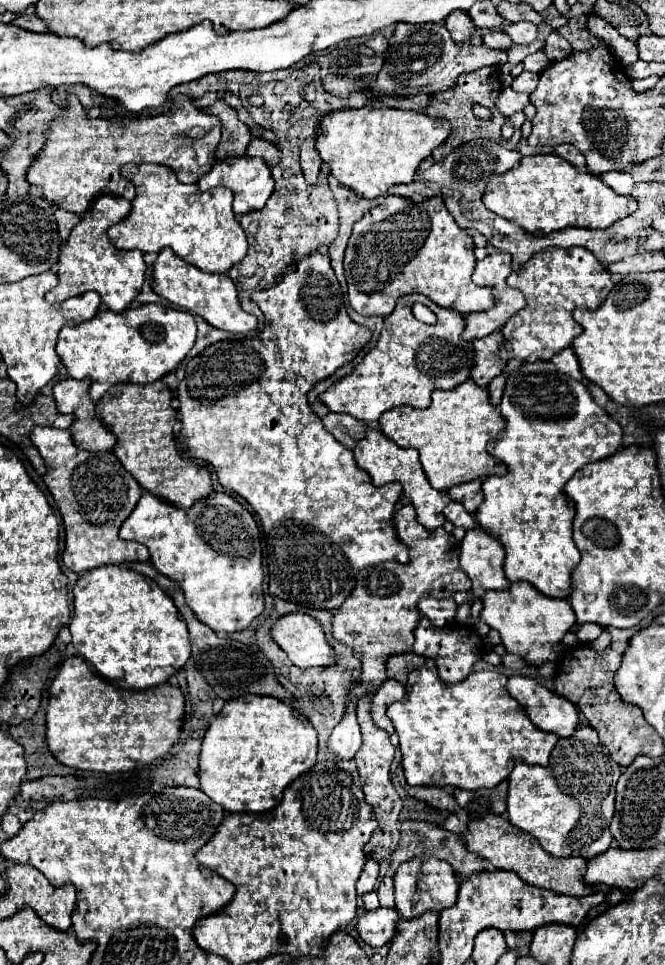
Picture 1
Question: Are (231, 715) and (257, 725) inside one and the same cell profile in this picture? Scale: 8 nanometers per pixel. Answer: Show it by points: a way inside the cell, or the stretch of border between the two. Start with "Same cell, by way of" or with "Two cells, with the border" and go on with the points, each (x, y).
Same cell, by way of (245, 720)

